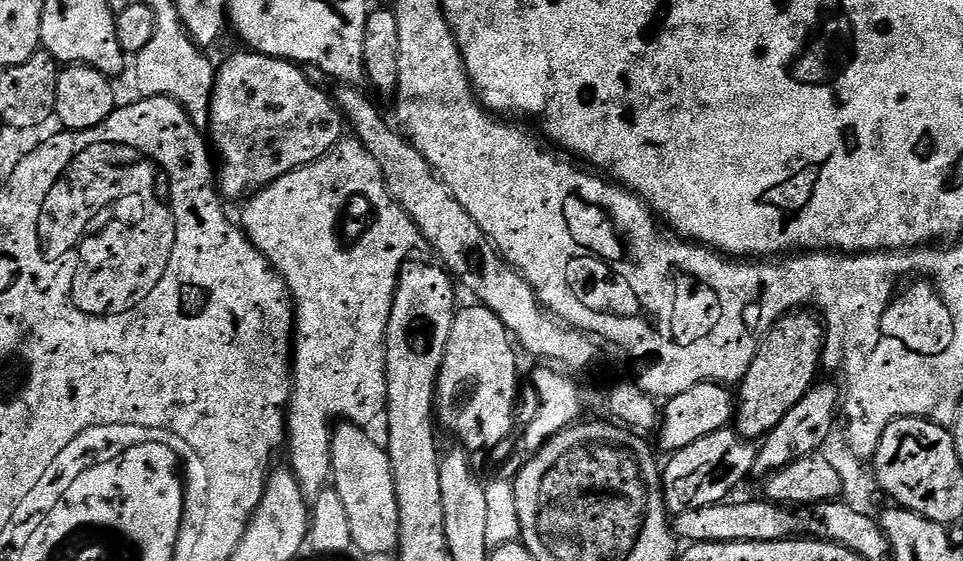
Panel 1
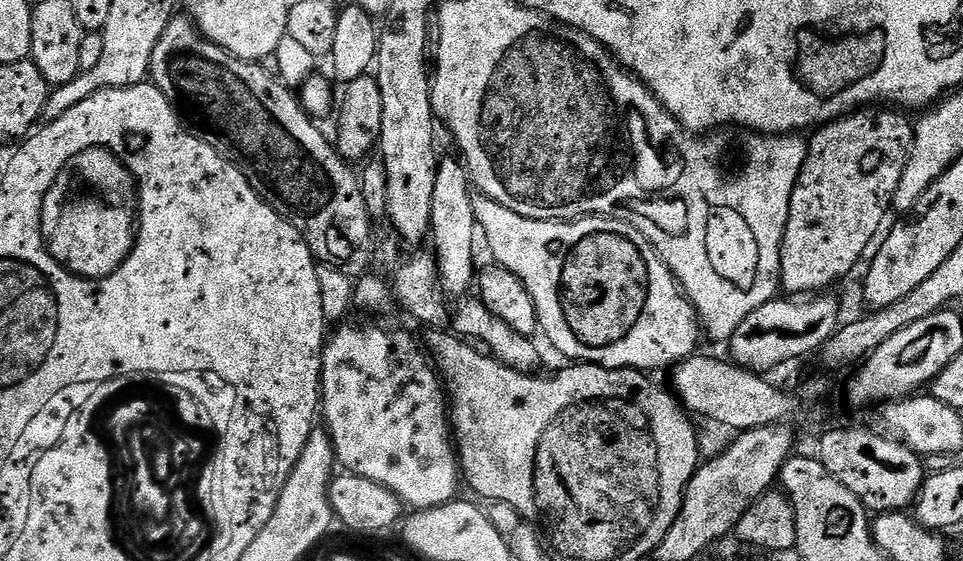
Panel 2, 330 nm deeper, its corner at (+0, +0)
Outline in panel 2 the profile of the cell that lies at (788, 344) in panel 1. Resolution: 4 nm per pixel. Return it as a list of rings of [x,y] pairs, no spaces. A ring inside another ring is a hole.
[[[857,110],[811,133],[806,162],[790,198],[790,214],[780,247],[780,288],[788,291],[785,293],[789,297],[827,293],[831,284],[846,279],[855,270],[872,239],[881,235],[880,227],[888,216],[888,208],[890,212],[893,207],[914,140],[913,125],[908,125],[907,118],[899,114],[904,115],[896,110]]]

